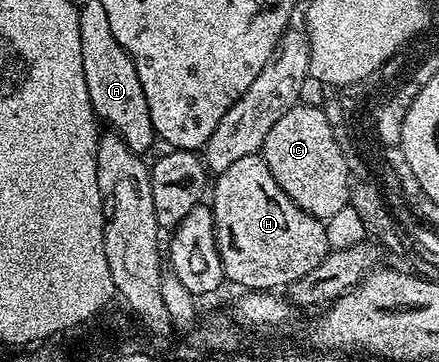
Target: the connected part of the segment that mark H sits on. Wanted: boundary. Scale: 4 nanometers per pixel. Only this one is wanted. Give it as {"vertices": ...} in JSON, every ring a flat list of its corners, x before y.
{"vertices":[[262,155,241,158,233,162,229,170,218,173,209,192,209,207,215,219,215,237,221,254,223,275,230,283,232,280,233,283,240,284,240,289,283,290,286,284,317,273,318,264,328,254,328,225,291,201,289,194,285,194,285,190,277,186,277,178,269,174,269,166]]}

